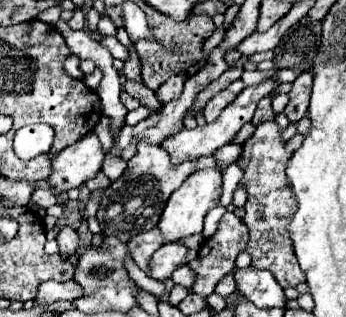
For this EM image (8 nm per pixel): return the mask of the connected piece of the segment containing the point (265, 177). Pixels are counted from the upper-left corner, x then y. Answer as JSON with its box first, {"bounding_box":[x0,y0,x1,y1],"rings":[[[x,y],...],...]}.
{"bounding_box":[238,121,306,287],"rings":[[[276,121],[260,123],[254,135],[244,143],[238,165],[244,169],[242,185],[246,185],[248,201],[244,223],[250,231],[250,241],[246,251],[252,255],[252,265],[256,269],[268,269],[276,277],[282,287],[296,287],[306,281],[304,271],[300,269],[292,241],[288,237],[286,225],[296,211],[296,197],[286,179],[286,163],[290,161],[292,151],[286,149],[286,141],[282,139],[282,129]]]}

